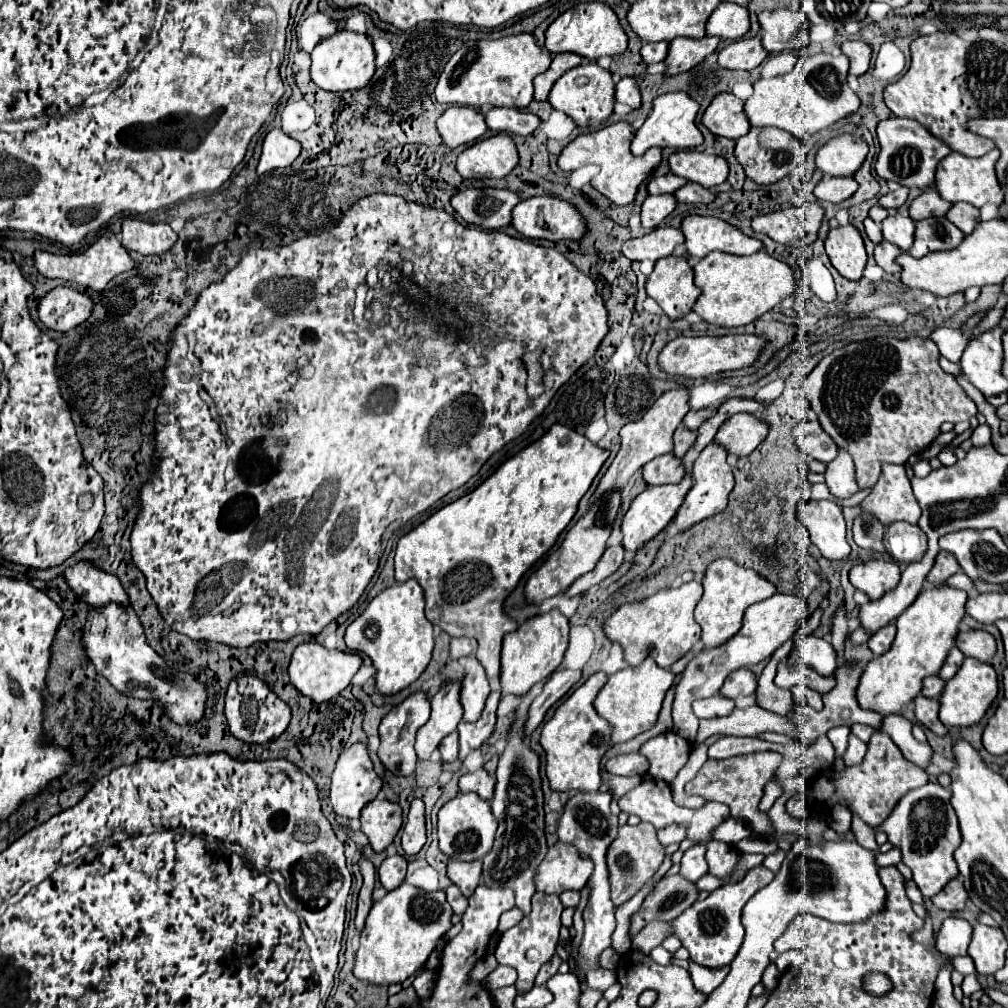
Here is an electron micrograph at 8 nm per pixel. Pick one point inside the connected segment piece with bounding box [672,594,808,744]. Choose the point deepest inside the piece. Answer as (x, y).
(767, 625)

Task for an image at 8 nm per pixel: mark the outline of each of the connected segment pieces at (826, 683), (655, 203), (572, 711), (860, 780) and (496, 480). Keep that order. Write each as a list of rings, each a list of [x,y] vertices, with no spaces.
[[[786,658],[786,660],[782,660],[778,664],[778,672],[776,672],[774,684],[778,688],[784,688],[784,690],[792,688],[796,684],[806,684],[808,688],[812,688],[812,690],[816,690],[820,694],[826,694],[826,692],[830,692],[836,686],[836,676],[834,674],[820,676],[814,670],[810,670],[808,666],[804,666],[802,662]]]
[[[660,194],[660,196],[648,196],[642,204],[642,226],[646,230],[656,228],[672,210],[676,208],[676,198],[672,194]]]
[[[604,672],[592,674],[580,688],[572,692],[554,712],[554,716],[542,728],[542,748],[546,752],[546,776],[552,790],[584,790],[596,792],[602,784],[600,760],[612,750],[612,726],[608,720],[598,716],[594,708],[594,698],[606,684],[608,676]]]
[[[874,732],[870,742],[868,742],[868,752],[864,760],[856,766],[844,766],[842,770],[830,770],[822,772],[814,780],[814,788],[820,788],[820,804],[822,804],[822,814],[826,816],[834,806],[842,804],[846,806],[854,816],[862,818],[868,826],[878,826],[882,824],[900,798],[908,794],[914,788],[920,788],[928,782],[928,774],[920,770],[914,762],[904,758],[900,748],[890,740],[888,734],[884,732]]]
[[[552,424],[542,438],[508,458],[478,488],[440,508],[398,540],[394,556],[396,580],[418,580],[418,584],[424,588],[426,618],[432,624],[438,624],[450,636],[470,636],[478,640],[476,658],[484,666],[488,680],[498,680],[500,676],[502,636],[518,628],[514,620],[502,614],[504,598],[520,582],[522,574],[554,546],[560,532],[570,524],[580,498],[590,488],[608,456],[608,450],[592,444],[576,430],[562,424]]]

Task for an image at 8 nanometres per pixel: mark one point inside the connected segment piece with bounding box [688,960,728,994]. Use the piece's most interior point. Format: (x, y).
(706, 979)

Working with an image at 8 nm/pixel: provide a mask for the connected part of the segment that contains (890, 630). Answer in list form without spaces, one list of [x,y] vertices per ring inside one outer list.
[[[890,622],[888,626],[884,626],[884,628],[880,628],[878,632],[874,632],[874,634],[870,636],[870,640],[868,640],[868,646],[870,646],[870,650],[874,652],[874,656],[882,656],[882,654],[892,646],[894,636],[896,636],[896,626],[894,626],[894,622]]]

